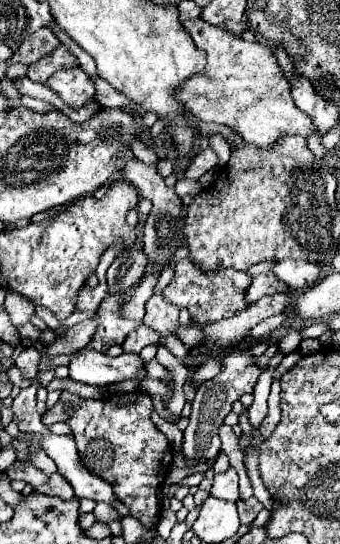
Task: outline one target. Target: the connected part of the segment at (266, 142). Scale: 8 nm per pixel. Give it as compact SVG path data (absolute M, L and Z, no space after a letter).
M203 19L185 21L183 27L189 31L195 47L207 55L205 69L191 75L179 91L175 91L175 99L185 111L201 121L231 127L245 139L245 143L257 147L271 147L285 133L301 137L317 133L311 119L295 107L289 83L281 73L277 57L267 45L247 43L239 35L227 33L221 27L209 27Z

